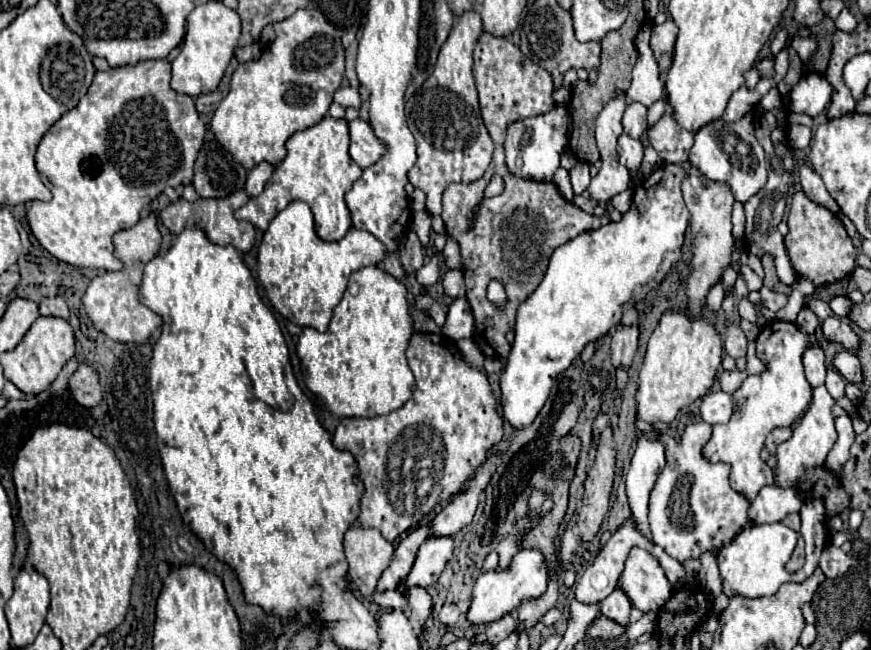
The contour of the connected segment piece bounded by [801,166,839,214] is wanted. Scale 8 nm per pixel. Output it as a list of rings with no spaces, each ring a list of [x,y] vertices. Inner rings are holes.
[[[801,166],[801,186],[803,186],[803,192],[807,194],[807,198],[811,198],[813,202],[817,202],[817,204],[833,210],[835,214],[839,214],[839,206],[831,198],[831,194],[827,192],[823,180],[807,166]]]

